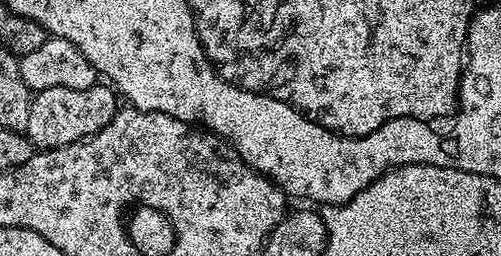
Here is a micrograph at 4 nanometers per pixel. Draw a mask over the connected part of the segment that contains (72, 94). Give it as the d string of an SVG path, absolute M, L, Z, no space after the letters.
M96 84L89 88L45 88L32 97L25 133L36 151L61 148L101 132L101 128L113 120L120 106L116 91L107 84Z

